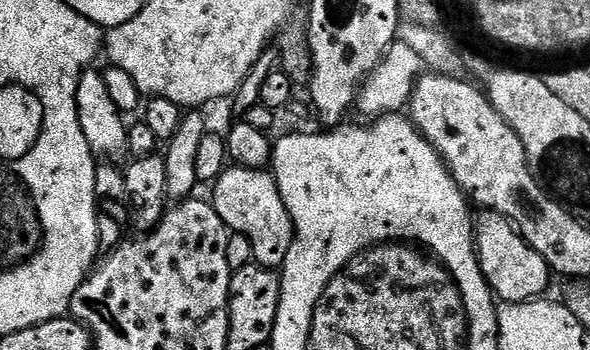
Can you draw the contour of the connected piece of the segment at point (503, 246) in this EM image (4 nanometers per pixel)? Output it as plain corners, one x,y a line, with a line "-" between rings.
487,210
481,211
474,220
474,235
482,274
489,288
503,303
525,304
528,300
541,299
547,293
544,291
548,288
548,276
550,277
548,264
542,254
538,254
538,250
524,241
505,216

